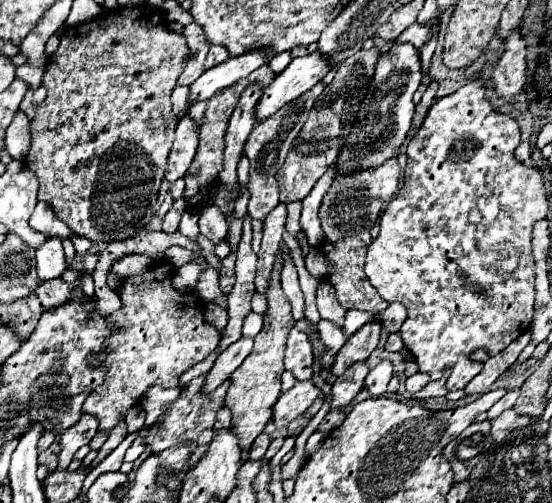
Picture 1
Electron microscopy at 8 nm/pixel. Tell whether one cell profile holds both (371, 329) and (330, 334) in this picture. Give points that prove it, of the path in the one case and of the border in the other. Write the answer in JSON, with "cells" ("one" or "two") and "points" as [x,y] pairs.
{"cells":"two","points":[[331,373],[331,367],[335,362],[335,357],[338,355],[338,352],[342,349],[342,346],[344,346],[344,344],[346,343],[347,337]]}

